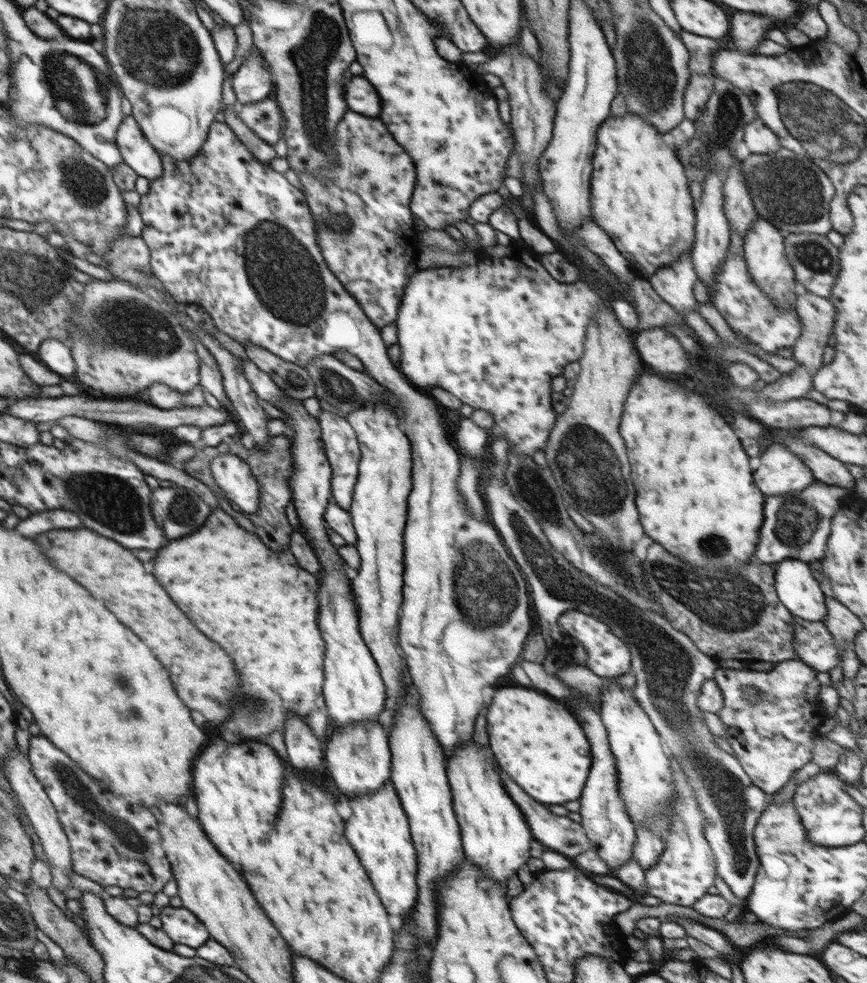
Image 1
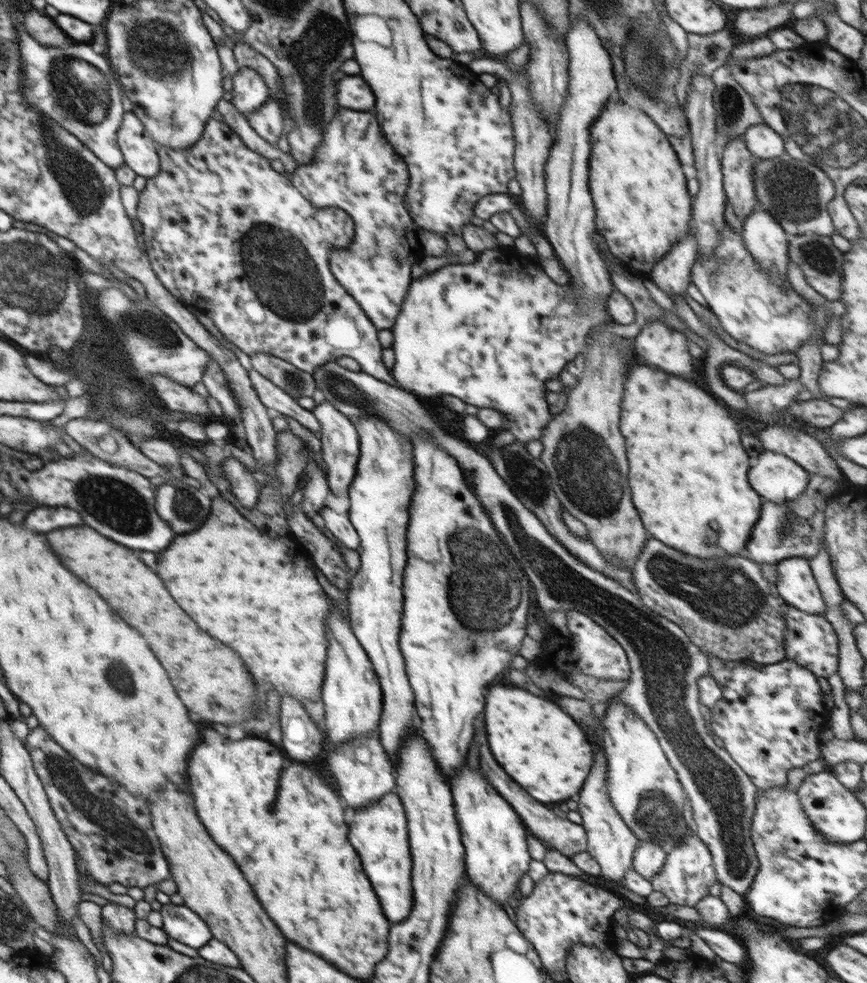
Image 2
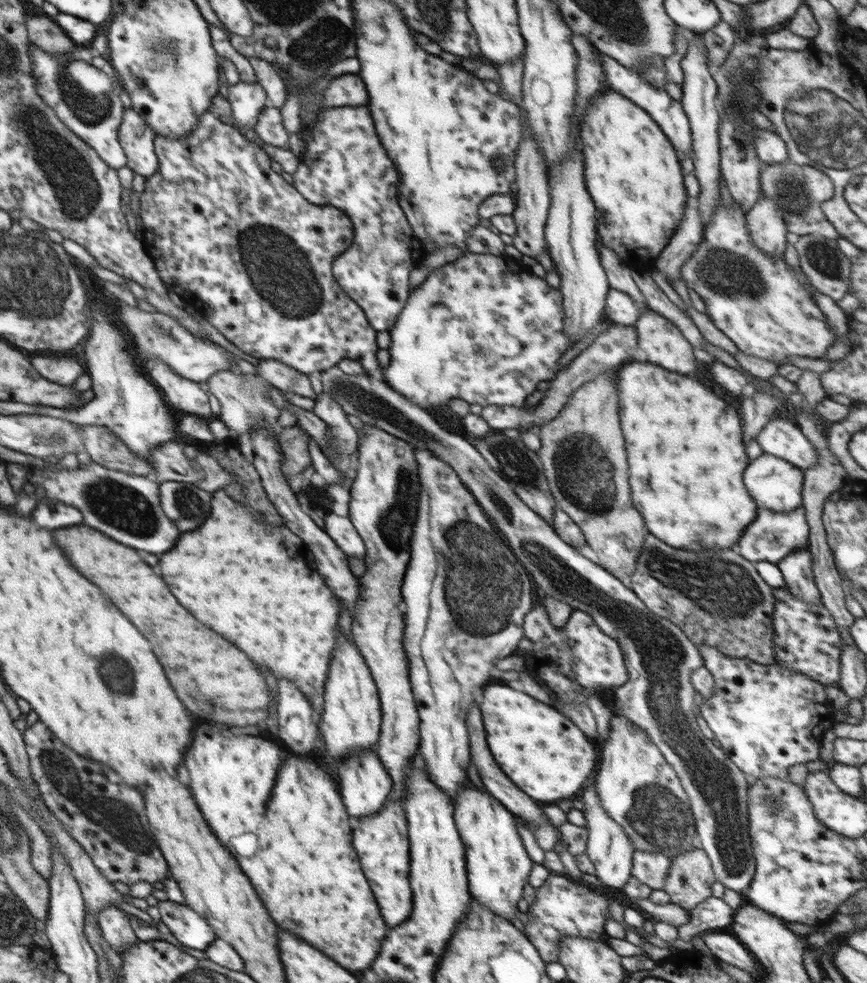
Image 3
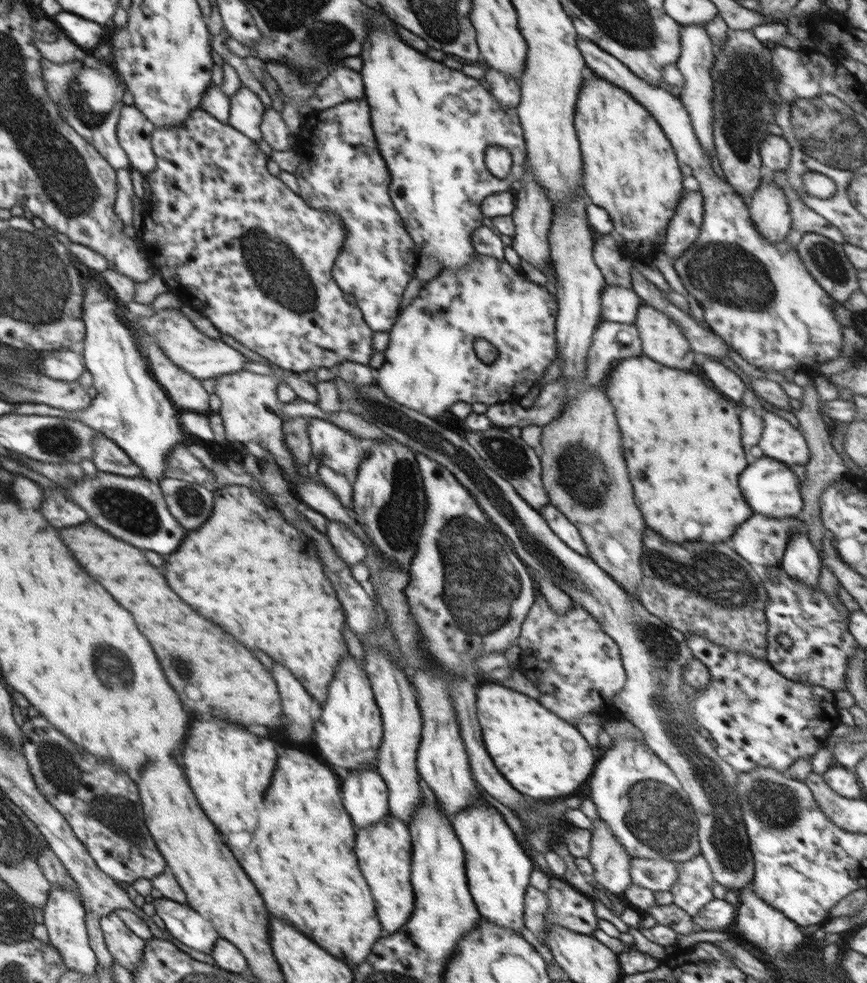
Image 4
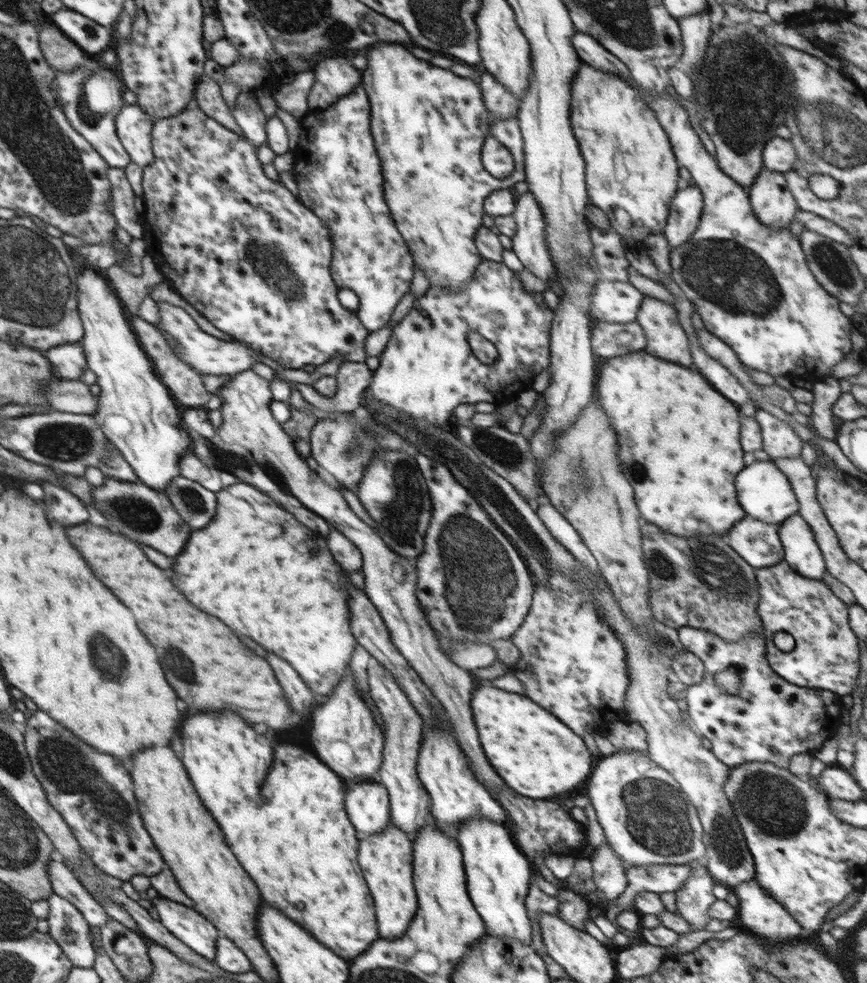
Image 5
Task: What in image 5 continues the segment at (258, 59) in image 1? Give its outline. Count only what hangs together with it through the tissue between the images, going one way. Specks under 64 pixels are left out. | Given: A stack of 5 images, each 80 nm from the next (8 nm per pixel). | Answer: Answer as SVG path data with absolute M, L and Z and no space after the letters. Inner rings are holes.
M249 91L240 92L234 106L233 116L236 124L244 133L244 137L257 148L266 143L265 124L267 116L261 110L257 100L250 96Z

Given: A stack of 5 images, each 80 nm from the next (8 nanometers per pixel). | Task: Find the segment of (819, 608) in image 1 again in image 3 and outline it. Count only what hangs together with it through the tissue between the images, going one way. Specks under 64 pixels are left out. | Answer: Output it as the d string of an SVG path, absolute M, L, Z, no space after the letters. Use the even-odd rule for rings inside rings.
M806 547L788 554L777 566L786 581L784 588L796 599L807 604L820 604L821 595L814 579L812 564L812 552Z

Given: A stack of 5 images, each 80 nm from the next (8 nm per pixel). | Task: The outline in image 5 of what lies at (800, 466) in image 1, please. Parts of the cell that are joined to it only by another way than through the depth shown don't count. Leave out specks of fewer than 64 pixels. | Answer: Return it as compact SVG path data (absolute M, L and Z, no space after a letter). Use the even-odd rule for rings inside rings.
M758 461L746 464L744 470L736 476L736 492L738 502L746 511L748 516L760 519L770 524L781 524L789 516L799 512L799 500L788 480L776 463L769 461Z

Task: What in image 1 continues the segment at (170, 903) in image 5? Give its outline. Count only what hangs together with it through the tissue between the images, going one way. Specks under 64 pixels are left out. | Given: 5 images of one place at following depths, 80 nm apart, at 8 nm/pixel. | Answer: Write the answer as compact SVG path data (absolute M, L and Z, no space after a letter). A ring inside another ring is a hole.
M170 905L162 907L159 918L162 921L161 929L174 943L186 944L190 948L197 949L206 940L211 939L202 922L187 908L176 908Z

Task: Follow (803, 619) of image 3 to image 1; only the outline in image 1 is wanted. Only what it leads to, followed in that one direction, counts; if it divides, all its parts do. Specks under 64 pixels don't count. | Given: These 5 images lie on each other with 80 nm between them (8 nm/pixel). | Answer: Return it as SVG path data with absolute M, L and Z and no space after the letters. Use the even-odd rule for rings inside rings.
M792 617L794 628L793 645L799 660L816 672L829 672L838 664L839 648L832 635L824 627L824 622L810 622Z

